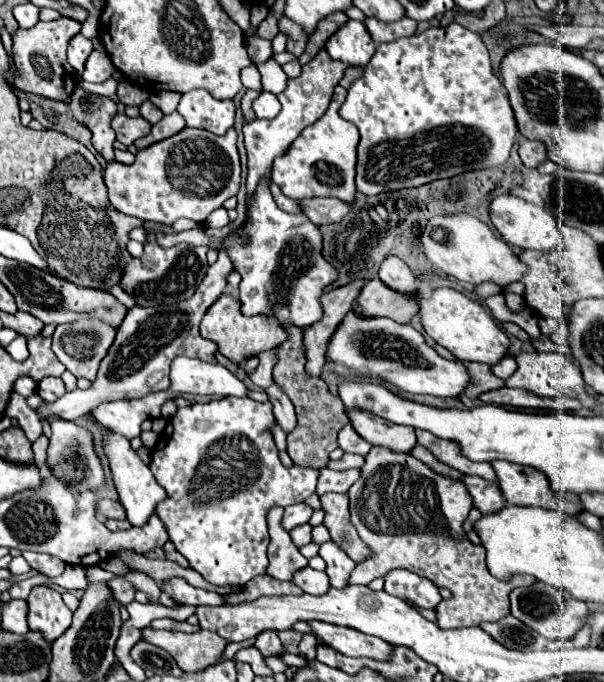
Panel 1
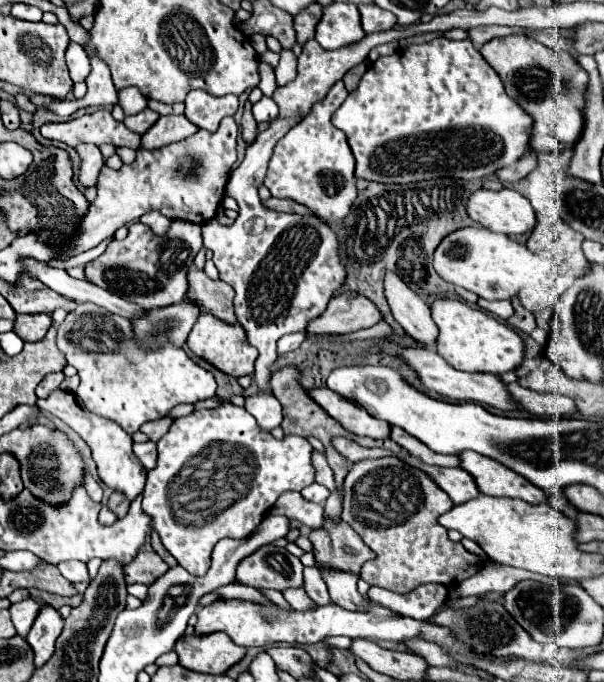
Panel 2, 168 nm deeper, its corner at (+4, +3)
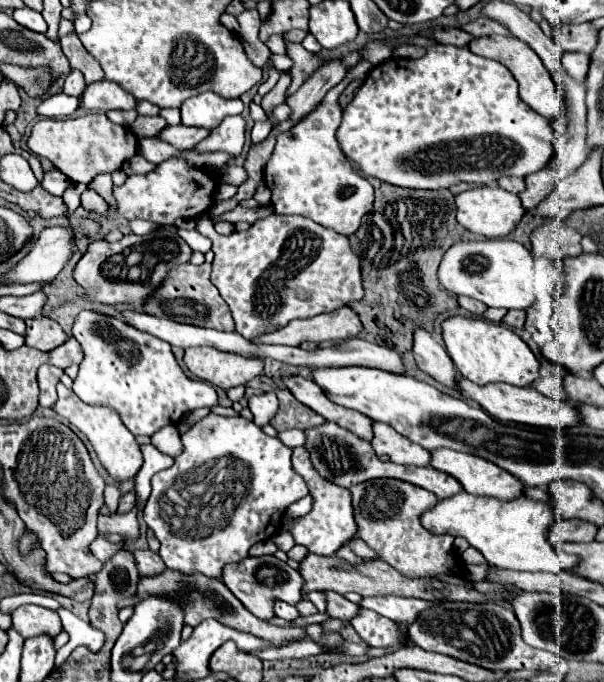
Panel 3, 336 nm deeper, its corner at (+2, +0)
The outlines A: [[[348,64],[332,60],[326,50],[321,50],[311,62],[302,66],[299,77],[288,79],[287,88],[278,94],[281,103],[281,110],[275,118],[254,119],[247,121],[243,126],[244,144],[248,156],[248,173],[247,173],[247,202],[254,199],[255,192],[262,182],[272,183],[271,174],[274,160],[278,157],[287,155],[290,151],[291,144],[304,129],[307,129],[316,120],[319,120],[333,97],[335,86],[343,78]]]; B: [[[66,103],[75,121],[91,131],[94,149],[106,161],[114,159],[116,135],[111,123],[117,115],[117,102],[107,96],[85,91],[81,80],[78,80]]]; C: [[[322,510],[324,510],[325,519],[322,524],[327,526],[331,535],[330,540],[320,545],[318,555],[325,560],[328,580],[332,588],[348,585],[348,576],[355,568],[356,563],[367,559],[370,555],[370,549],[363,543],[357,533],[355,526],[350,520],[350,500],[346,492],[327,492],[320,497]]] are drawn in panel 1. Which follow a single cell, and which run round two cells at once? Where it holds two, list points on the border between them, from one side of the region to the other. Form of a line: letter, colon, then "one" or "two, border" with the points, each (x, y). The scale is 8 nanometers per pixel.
A: one
B: one
C: two, border (330, 539), (333, 539), (355, 563)

